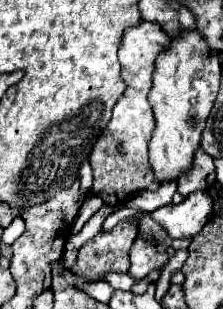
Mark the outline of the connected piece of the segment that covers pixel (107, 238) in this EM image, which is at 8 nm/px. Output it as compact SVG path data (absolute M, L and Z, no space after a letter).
M129 219L119 221L111 231L97 233L77 251L71 273L85 281L101 281L105 273L129 271L129 249L137 239L137 225Z

